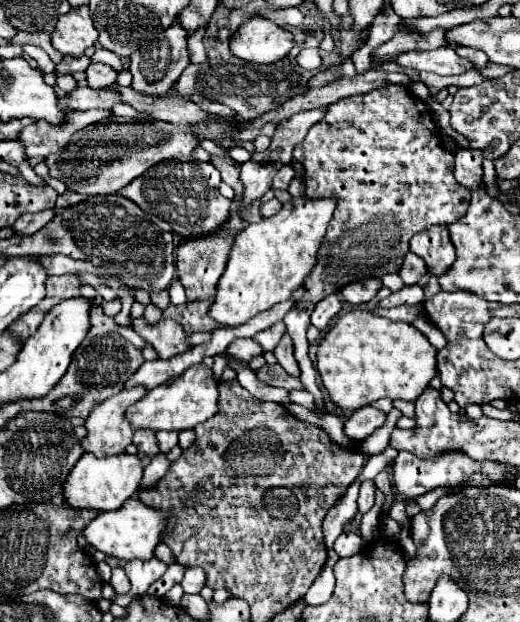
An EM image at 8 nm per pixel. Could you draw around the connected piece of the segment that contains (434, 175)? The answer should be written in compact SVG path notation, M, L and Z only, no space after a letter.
M386 85L372 89L364 95L354 95L340 99L328 107L328 113L320 123L310 127L306 139L294 149L294 161L304 165L304 185L308 197L338 197L334 217L328 225L324 243L318 249L318 263L312 273L304 279L304 302L290 309L284 317L288 335L294 341L296 361L300 365L300 381L304 389L314 395L318 409L324 409L322 393L316 383L316 371L308 357L308 339L306 329L310 325L310 315L315 304L330 293L338 293L342 285L350 281L362 281L362 277L382 279L386 273L398 273L404 255L410 249L410 237L424 231L430 225L450 225L466 215L470 203L470 191L456 183L452 175L454 155L448 153L436 135L436 129L424 123L424 115L430 113L428 105L408 93L404 85Z

